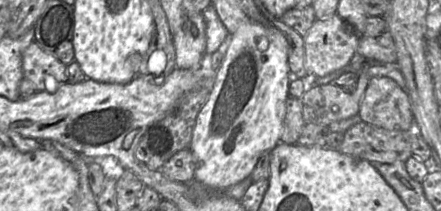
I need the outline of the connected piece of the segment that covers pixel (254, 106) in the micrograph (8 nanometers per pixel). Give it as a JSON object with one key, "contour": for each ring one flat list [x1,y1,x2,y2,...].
{"contour":[[246,21,229,36,225,57,193,129,189,149,195,162,194,180,224,190,251,174,259,158,280,142,291,79,282,34]]}

